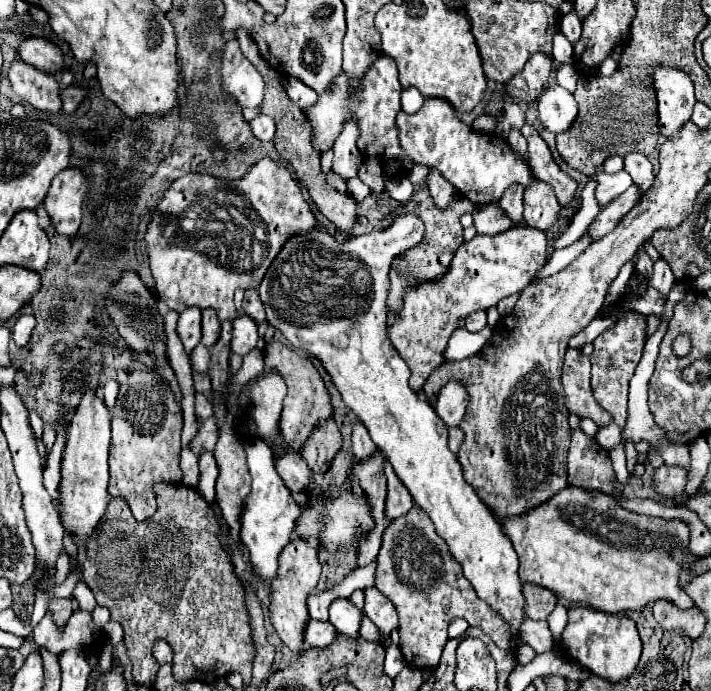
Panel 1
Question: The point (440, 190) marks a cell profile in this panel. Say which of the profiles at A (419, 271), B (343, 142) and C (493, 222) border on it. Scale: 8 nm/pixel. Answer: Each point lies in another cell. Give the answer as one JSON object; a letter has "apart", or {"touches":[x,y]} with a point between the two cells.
{"A":{"touches":[434,202]},"B":"apart","C":"apart"}

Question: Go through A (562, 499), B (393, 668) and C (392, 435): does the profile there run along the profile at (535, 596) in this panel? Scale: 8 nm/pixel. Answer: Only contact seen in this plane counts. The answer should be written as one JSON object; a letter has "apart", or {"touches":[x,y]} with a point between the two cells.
{"A":{"touches":[542,587]},"B":"apart","C":{"touches":[523,600]}}

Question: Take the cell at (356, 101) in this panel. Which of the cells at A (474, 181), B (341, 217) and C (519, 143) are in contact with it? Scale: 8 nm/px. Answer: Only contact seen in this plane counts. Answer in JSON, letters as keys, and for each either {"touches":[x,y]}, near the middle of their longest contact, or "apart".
{"A":{"touches":[399,139]},"B":{"touches":[311,133]},"C":"apart"}

